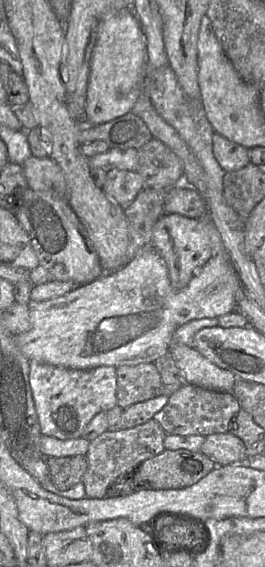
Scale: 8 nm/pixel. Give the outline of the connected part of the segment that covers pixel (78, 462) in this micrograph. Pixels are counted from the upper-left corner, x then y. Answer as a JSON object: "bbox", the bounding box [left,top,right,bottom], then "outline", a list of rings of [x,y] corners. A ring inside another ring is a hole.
{"bbox":[45,455,87,490],"outline":[[[85,455],[70,457],[45,457],[52,483],[59,490],[68,490],[74,485],[81,483],[87,470]]]}

